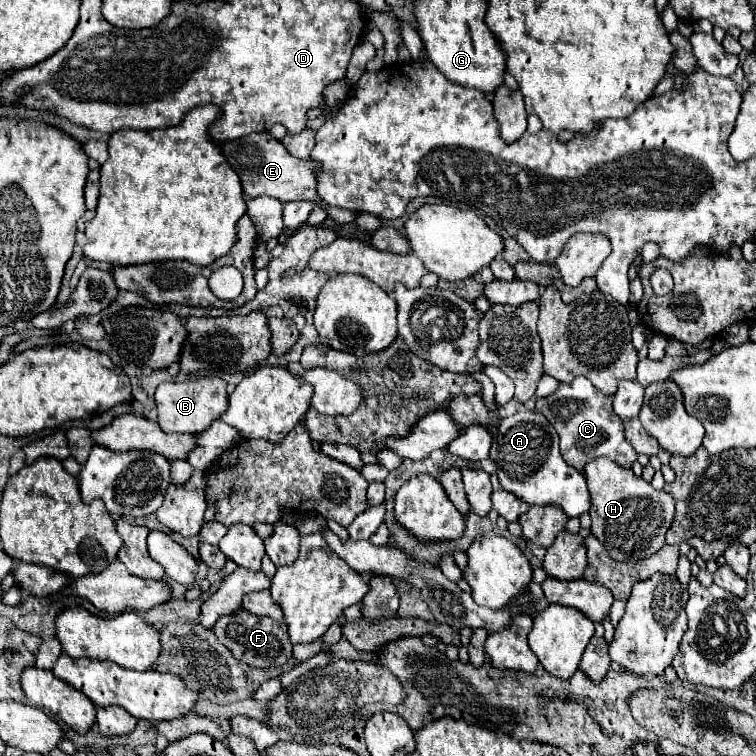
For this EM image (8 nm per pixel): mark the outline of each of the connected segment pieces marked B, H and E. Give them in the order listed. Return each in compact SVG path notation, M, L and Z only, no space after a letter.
M199 378L195 382L163 382L157 386L155 404L159 412L159 428L163 432L199 434L207 430L227 410L227 382L221 378Z
M609 458L589 462L585 466L585 478L591 492L591 532L605 544L613 560L637 562L649 558L665 544L665 534L675 512L675 502L667 492L655 490L649 482L635 476L633 470L621 468Z
M269 132L249 134L245 138L237 138L233 142L221 144L221 154L227 158L231 168L239 174L243 184L243 194L255 196L271 196L281 202L291 200L313 200L319 206L325 206L315 192L315 162L293 158L285 146L275 140Z

